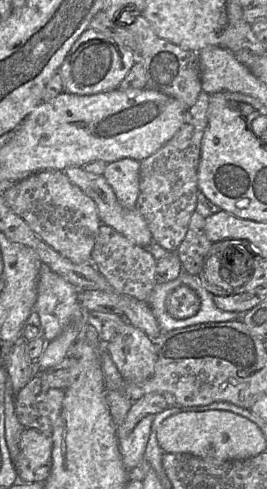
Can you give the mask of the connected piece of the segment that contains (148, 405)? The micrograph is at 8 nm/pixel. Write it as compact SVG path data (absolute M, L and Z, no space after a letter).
M149 393L132 403L124 422L117 428L119 442L124 440L145 416L156 415L169 408L166 398L160 393Z

